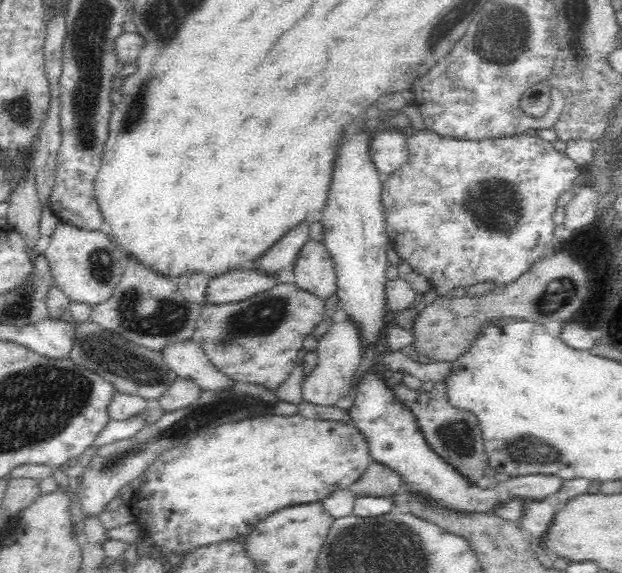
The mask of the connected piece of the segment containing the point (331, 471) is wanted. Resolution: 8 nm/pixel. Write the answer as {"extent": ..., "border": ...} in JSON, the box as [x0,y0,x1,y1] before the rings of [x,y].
{"extent":[129,413,373,555],"border":[[[298,413],[292,415],[256,415],[252,418],[242,418],[238,422],[213,426],[210,430],[191,436],[187,441],[177,444],[172,450],[163,452],[143,473],[147,481],[142,487],[136,487],[129,504],[134,516],[136,516],[136,522],[142,526],[142,530],[146,536],[150,537],[152,544],[162,547],[167,554],[176,552],[185,555],[201,547],[241,539],[251,530],[254,530],[254,525],[257,522],[268,518],[270,514],[277,513],[279,510],[305,505],[309,502],[321,502],[337,490],[348,489],[350,485],[354,485],[354,482],[358,482],[366,474],[366,470],[369,470],[373,461],[369,438],[357,426],[354,426],[350,419],[310,418]]]}

